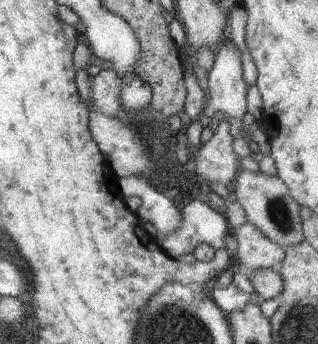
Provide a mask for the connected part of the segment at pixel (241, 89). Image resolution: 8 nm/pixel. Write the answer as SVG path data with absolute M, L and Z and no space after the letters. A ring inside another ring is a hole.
M231 36L230 41L224 41L217 46L217 53L215 54L214 66L208 71L208 88L210 94L210 108L212 110L220 110L222 113L226 113L228 119L244 117L247 110L247 88L246 82L244 81L244 71L242 71L242 55L240 49L232 42Z

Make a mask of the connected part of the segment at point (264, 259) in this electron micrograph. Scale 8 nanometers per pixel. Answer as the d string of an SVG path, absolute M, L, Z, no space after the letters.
M249 221L231 231L237 242L233 257L250 270L277 269L284 260L285 250Z

